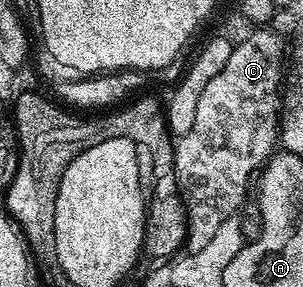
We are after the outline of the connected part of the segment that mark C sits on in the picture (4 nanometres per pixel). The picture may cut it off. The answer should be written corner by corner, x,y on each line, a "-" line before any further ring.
259,26
249,34
249,38
245,38
245,42
234,45
229,54
229,62
225,62
225,67
223,67
205,86
205,91
202,92
201,99
197,102
197,115
195,122
193,122
193,127
189,129
189,134
178,137
178,139
174,141
176,182
179,185
179,193
183,198
183,204
187,212
187,236
185,243
187,252
196,252
197,250
203,249
204,246
213,239
213,234
217,234
218,228
220,228
226,220
232,219
232,217
242,209
245,201
248,199
247,183
250,182
251,175
253,175
253,180
256,173
262,169
272,153
276,151
279,138
279,121
281,119
281,85
285,80
285,52
283,56
283,40
284,37
270,27

